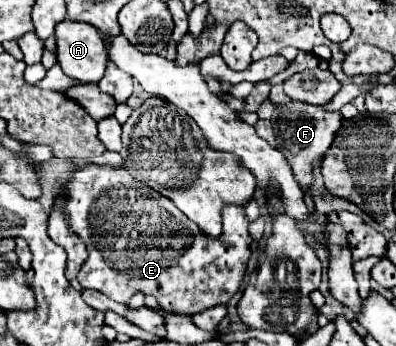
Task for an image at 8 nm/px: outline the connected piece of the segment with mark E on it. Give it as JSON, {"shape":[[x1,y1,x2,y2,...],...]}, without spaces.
{"shape":[[86,164,74,172,64,194,70,198,66,204,70,228,84,240,88,248,90,270,78,272,78,282,84,288,100,290,122,304,126,304,136,292,142,292,146,296,154,296,162,310,174,314,194,314,212,308,214,304,228,304,228,300,238,292,244,280,252,244,252,236,248,232,250,220,244,206,226,205,222,211,222,234,212,238,206,236,198,224,186,218,170,198,158,192,150,194,150,188,134,180,124,166,114,168]]}

